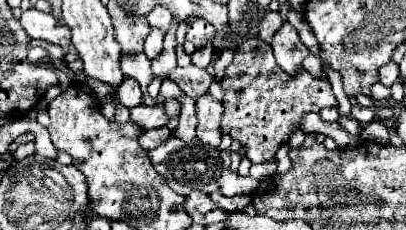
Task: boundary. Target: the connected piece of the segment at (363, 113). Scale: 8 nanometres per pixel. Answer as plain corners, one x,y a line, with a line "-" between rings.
356,104
356,106
352,108
352,112
350,112
350,118
356,120
356,122
360,122
362,126
364,126
364,124
370,124
370,122
376,118
376,108
374,108
374,106
364,108
364,106

